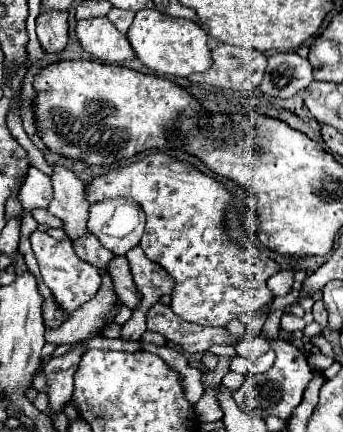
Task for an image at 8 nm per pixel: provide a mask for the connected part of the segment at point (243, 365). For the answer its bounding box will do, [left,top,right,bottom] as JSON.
[230,355,252,375]

